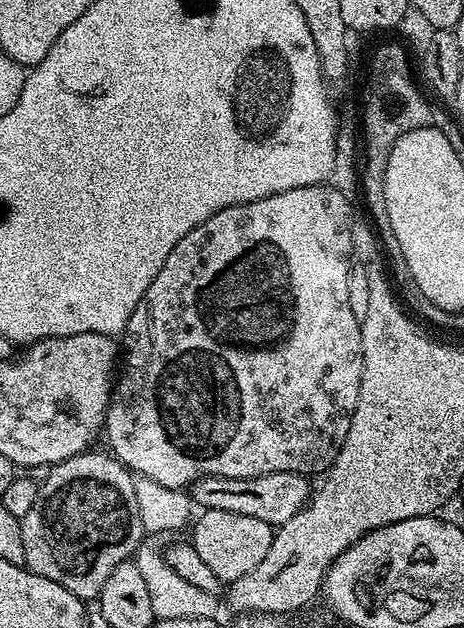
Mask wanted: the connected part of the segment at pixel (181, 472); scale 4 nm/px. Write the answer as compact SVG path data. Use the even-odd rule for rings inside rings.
M330 185L292 188L288 192L276 192L276 196L264 196L248 204L224 208L216 212L216 216L208 216L204 224L192 228L192 232L168 252L164 268L160 268L156 280L148 284L148 292L144 292L140 304L136 304L121 335L120 358L123 363L126 361L130 370L117 375L110 392L110 406L106 409L104 438L110 441L113 457L127 470L148 480L156 480L156 484L181 490L193 487L195 480L208 476L251 478L272 472L318 476L333 464L340 452L340 444L344 444L344 436L348 436L348 424L360 396L362 327L360 319L352 316L348 304L348 276L352 269L350 249L354 246L350 202Z

